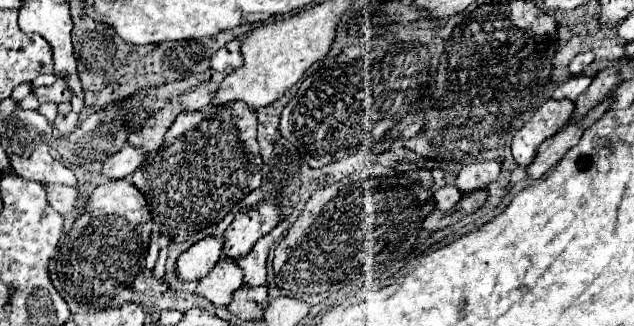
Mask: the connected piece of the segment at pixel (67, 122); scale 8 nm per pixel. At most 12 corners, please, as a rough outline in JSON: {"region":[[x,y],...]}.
{"region":[[78,115],[56,117],[54,127],[62,135],[70,135],[78,127]]}

